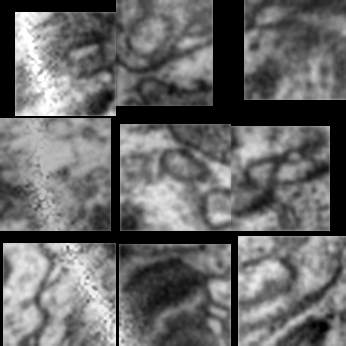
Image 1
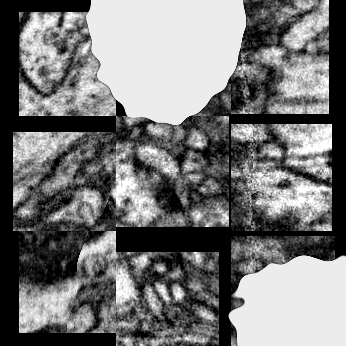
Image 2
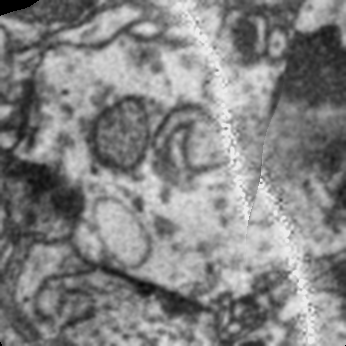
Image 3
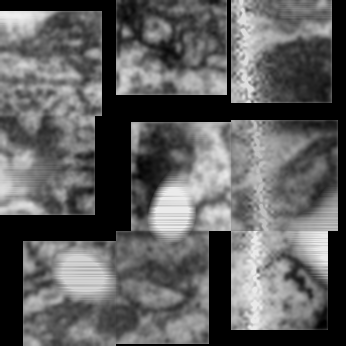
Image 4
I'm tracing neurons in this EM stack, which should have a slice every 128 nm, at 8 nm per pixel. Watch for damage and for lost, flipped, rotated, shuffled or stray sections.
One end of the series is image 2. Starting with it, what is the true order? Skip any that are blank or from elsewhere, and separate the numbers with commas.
2, 4, 1, 3

